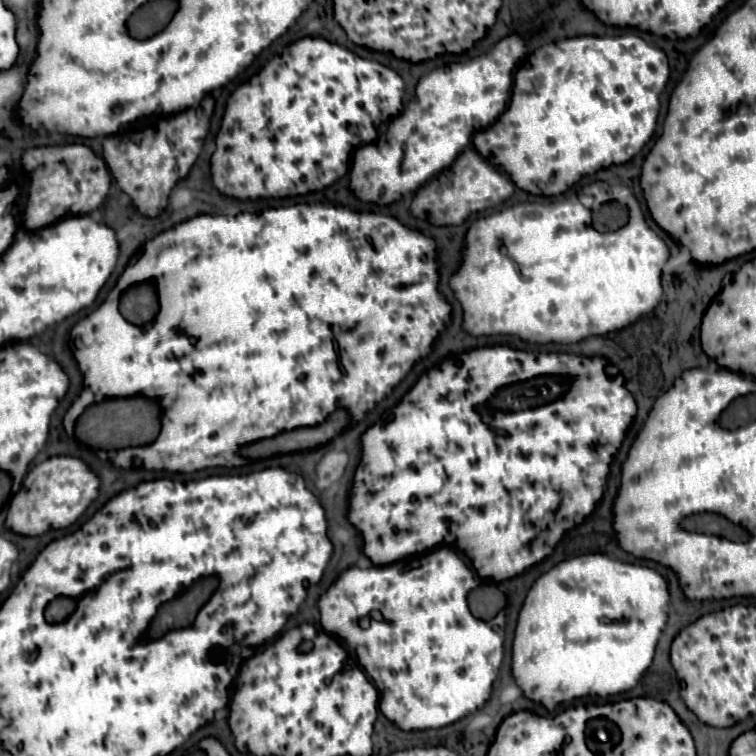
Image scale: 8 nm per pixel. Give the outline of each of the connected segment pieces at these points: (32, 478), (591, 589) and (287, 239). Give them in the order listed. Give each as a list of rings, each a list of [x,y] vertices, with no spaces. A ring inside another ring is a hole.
[[[74,457],[46,459],[28,471],[20,493],[12,497],[6,515],[6,529],[24,537],[38,537],[50,529],[64,529],[72,525],[96,499],[98,485],[98,477],[84,461]]]
[[[600,553],[562,561],[540,575],[524,599],[512,645],[512,677],[526,699],[544,705],[548,711],[576,697],[624,693],[650,667],[656,641],[666,625],[666,609],[668,585],[650,567],[620,563]]]
[[[302,203],[288,207],[266,208],[260,212],[260,215],[250,212],[238,213],[236,217],[234,215],[214,215],[214,217],[198,215],[150,239],[146,243],[146,251],[142,249],[140,257],[124,269],[114,289],[110,291],[110,297],[96,311],[92,311],[88,317],[80,319],[72,327],[70,337],[76,345],[74,359],[84,375],[84,389],[66,411],[62,425],[66,434],[73,436],[78,415],[82,413],[82,405],[92,405],[94,401],[102,401],[110,397],[134,397],[134,395],[154,397],[156,401],[162,403],[162,431],[158,439],[146,447],[116,451],[116,457],[112,459],[116,467],[120,469],[140,467],[140,469],[150,469],[150,471],[192,473],[192,471],[200,471],[206,467],[234,465],[238,459],[236,457],[238,445],[258,441],[264,437],[274,437],[280,431],[320,425],[336,409],[348,411],[354,421],[364,419],[370,409],[383,400],[392,387],[396,387],[404,379],[410,367],[430,351],[434,339],[438,337],[442,327],[448,323],[448,319],[450,319],[450,305],[438,293],[438,269],[434,261],[434,241],[424,237],[418,231],[406,229],[394,217],[376,215],[376,213],[354,213],[346,207],[330,203]],[[144,281],[156,283],[158,303],[160,303],[160,311],[154,323],[148,325],[148,329],[128,325],[128,321],[118,311],[118,299],[122,291],[134,283],[144,283]],[[334,335],[338,341],[340,362],[334,349]]]

